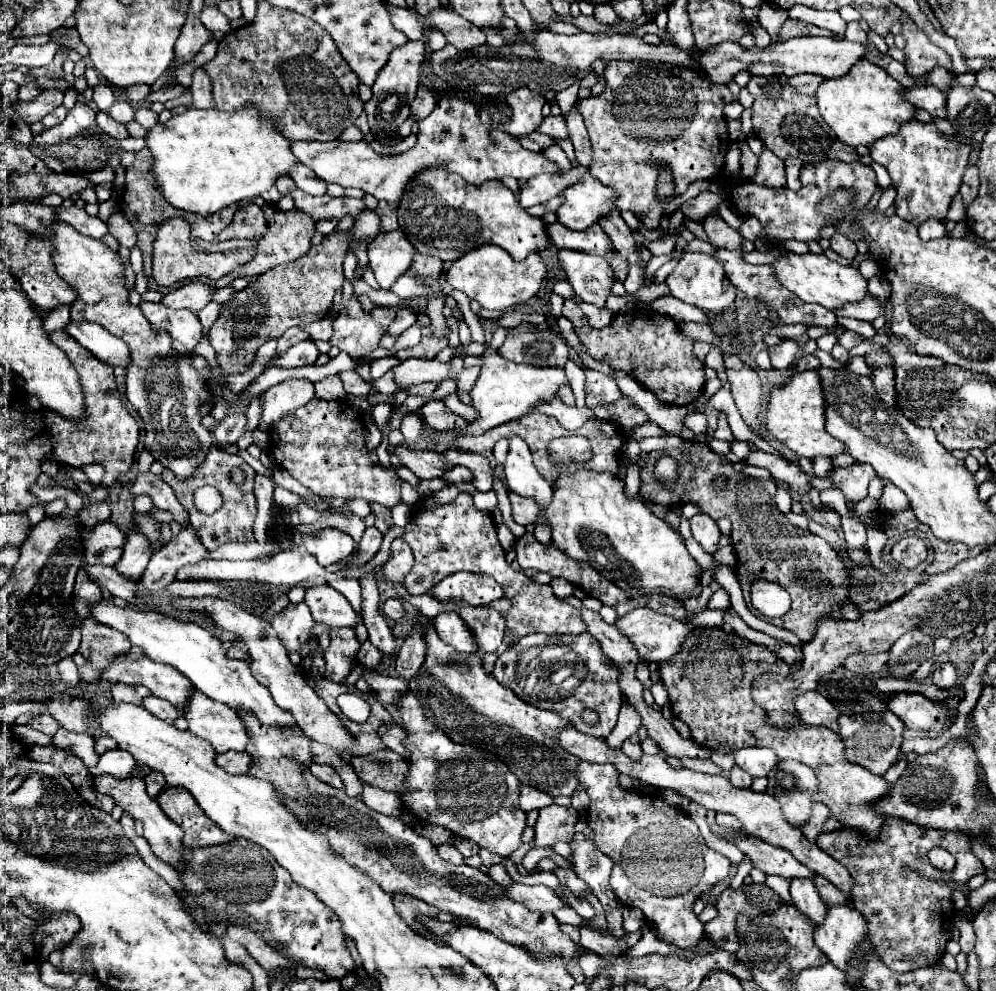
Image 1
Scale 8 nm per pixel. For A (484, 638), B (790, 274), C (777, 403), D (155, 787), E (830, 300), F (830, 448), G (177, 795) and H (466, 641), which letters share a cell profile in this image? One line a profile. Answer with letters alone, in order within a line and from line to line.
A
B E
C F
D
G
H

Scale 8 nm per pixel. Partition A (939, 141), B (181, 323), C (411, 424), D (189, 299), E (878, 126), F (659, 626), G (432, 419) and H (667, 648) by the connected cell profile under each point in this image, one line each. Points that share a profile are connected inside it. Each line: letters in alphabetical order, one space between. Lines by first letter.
A
B
C
D
E
F H
G

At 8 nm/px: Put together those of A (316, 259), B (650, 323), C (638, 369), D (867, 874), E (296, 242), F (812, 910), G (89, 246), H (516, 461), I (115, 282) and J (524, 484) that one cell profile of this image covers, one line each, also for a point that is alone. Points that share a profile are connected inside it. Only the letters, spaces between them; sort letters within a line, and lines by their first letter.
A
B C
D
E
F
G I
H J

